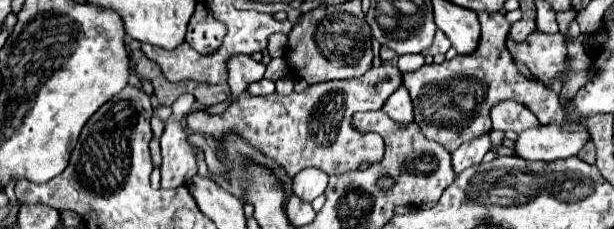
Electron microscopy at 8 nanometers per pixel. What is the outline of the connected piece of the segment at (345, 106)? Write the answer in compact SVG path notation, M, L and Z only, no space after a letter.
M383 63L381 67L369 69L359 79L325 81L309 85L303 93L291 93L287 97L277 93L261 97L243 93L233 99L221 115L205 111L189 113L187 129L193 133L209 133L215 139L225 133L239 133L251 145L283 165L291 177L307 167L317 167L327 175L347 173L359 169L363 163L377 163L385 152L384 141L377 133L359 133L353 127L353 113L381 109L385 99L401 85L401 81L401 71Z

